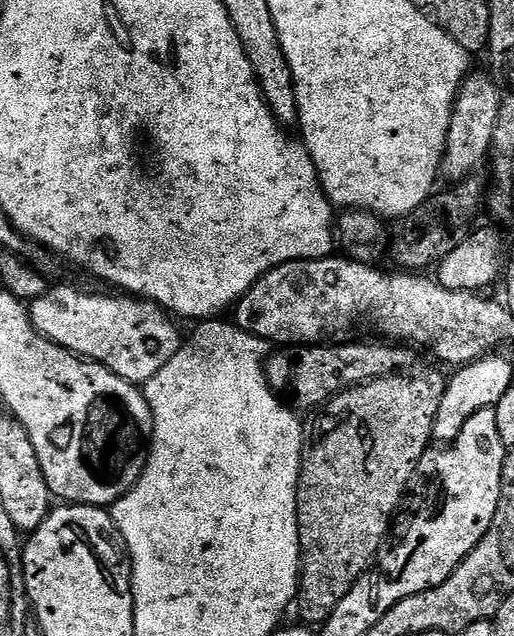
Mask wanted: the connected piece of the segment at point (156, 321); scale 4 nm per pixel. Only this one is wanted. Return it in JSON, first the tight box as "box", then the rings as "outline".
{"box":[30,285,183,385],"outline":[[[69,285],[52,286],[41,298],[32,300],[30,319],[38,332],[51,343],[57,343],[74,355],[80,355],[86,361],[102,363],[109,371],[114,371],[128,383],[144,385],[155,373],[167,365],[183,346],[183,337],[177,332],[175,322],[164,308],[148,300],[113,293],[117,295],[87,295]]]}

